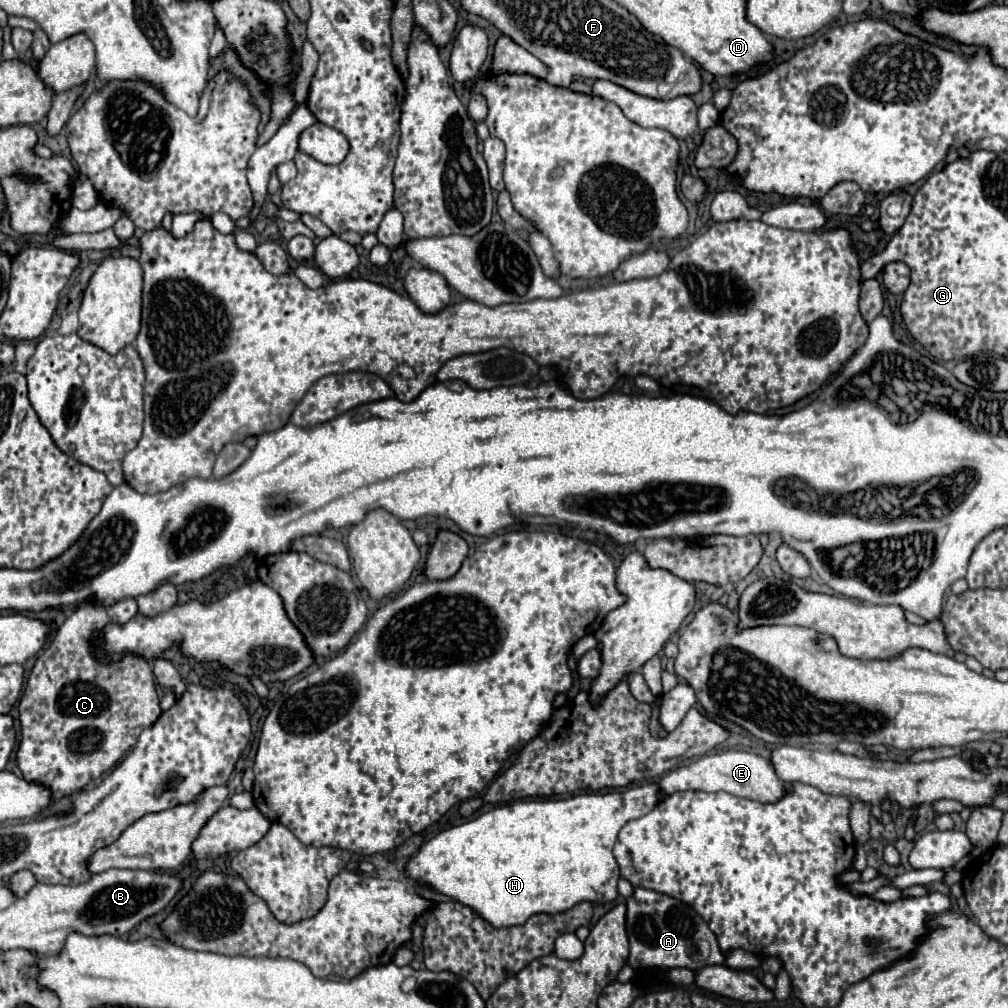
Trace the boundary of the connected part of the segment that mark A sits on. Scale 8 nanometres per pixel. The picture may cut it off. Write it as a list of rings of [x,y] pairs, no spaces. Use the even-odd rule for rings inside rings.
[[[636,888],[634,894],[626,900],[626,906],[628,906],[626,930],[628,930],[628,938],[630,938],[628,964],[634,970],[642,970],[642,968],[700,970],[704,966],[724,964],[724,952],[720,952],[714,932],[708,928],[704,918],[700,914],[696,914],[684,902],[680,902],[672,896],[648,890],[648,888]],[[700,940],[706,940],[710,944],[710,954],[704,960],[698,960],[700,958],[700,954],[698,954]]]

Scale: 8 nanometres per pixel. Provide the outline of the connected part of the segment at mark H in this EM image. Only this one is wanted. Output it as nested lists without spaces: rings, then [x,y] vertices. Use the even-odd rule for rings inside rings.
[[[648,782],[624,790],[604,794],[576,794],[558,800],[518,800],[498,806],[466,824],[440,832],[430,842],[422,844],[416,856],[406,866],[406,876],[426,882],[438,892],[474,908],[496,928],[520,926],[534,914],[556,914],[574,908],[580,902],[606,904],[618,898],[616,882],[620,868],[612,854],[620,828],[632,820],[648,814],[660,800],[664,800],[660,784]]]

